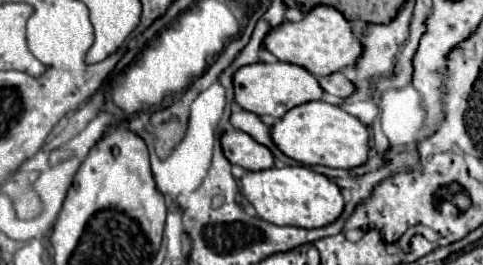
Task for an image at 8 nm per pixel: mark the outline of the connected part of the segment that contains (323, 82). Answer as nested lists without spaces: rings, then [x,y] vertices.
[[[330,73],[326,77],[318,77],[318,83],[326,93],[338,95],[338,97],[348,97],[354,91],[352,83],[342,73]]]

